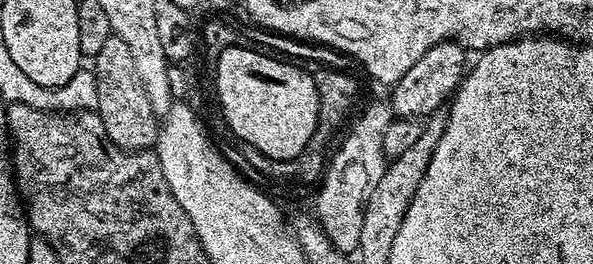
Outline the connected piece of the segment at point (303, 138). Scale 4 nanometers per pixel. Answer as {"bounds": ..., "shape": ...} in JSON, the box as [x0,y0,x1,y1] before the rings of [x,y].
{"bounds":[215,44,319,162],"shape":[[[242,44],[228,47],[221,54],[215,73],[215,85],[219,88],[219,105],[227,125],[247,145],[259,153],[271,157],[272,162],[292,161],[309,143],[319,118],[319,96],[314,76],[310,72],[290,65],[287,59],[280,59],[267,51],[242,49]]]}

